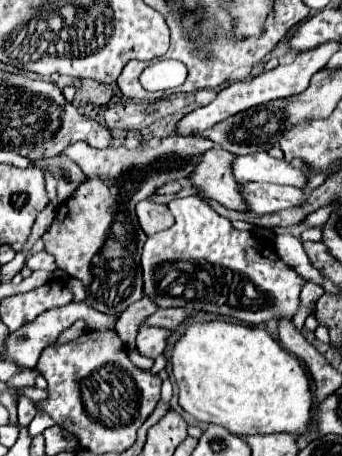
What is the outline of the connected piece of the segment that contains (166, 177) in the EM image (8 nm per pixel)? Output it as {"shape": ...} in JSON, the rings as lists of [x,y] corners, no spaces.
{"shape":[[[168,136],[168,138],[162,138],[162,142],[154,148],[140,144],[134,150],[128,150],[124,146],[98,150],[98,148],[88,146],[86,142],[76,142],[62,152],[82,168],[82,172],[86,174],[86,180],[64,204],[58,206],[56,218],[50,224],[50,228],[44,232],[42,242],[44,242],[44,250],[56,258],[56,264],[60,270],[66,270],[72,278],[82,280],[82,284],[86,288],[84,302],[88,306],[92,306],[94,310],[104,312],[104,314],[120,314],[130,304],[134,304],[136,300],[140,300],[144,296],[142,294],[140,254],[142,254],[142,246],[148,236],[142,232],[142,228],[134,216],[134,206],[140,200],[146,200],[152,194],[156,194],[156,190],[164,184],[174,182],[174,180],[186,180],[190,174],[182,174],[182,164],[192,168],[194,164],[198,164],[198,158],[212,146],[214,146],[214,142],[210,142],[202,136]]]}

